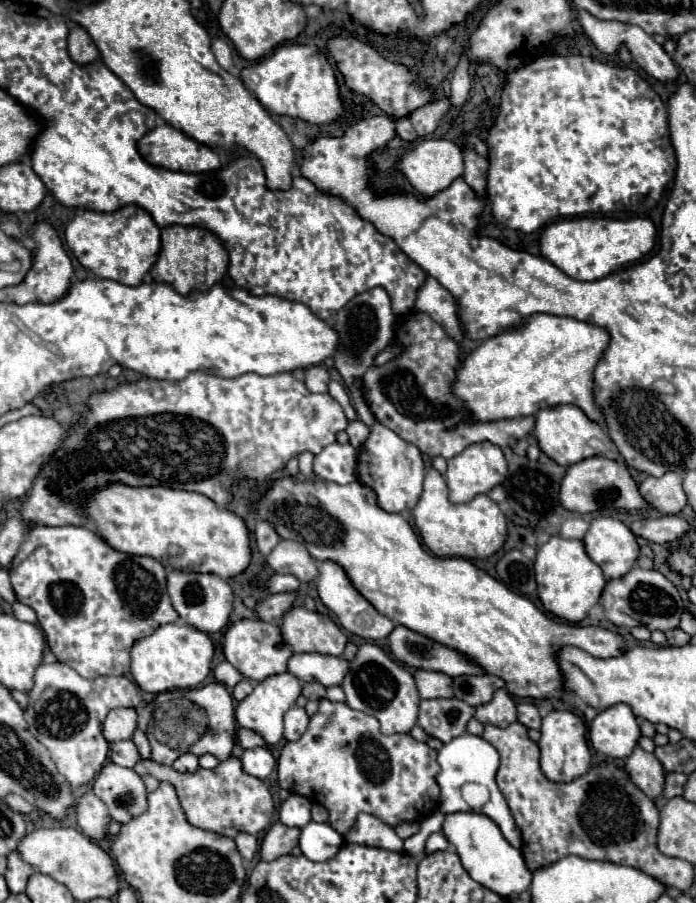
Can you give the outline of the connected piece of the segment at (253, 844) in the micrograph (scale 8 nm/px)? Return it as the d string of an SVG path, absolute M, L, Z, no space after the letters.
M239 833L239 835L235 837L235 843L237 843L239 853L241 853L243 859L247 859L247 861L251 861L251 859L255 857L257 849L259 849L257 837L253 837L253 835L249 835L249 833Z

